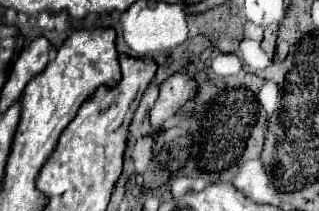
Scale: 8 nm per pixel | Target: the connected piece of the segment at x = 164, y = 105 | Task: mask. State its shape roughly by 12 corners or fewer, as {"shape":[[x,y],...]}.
{"shape":[[186,69],[174,73],[160,87],[150,109],[152,125],[164,121],[190,99],[194,79]]}

